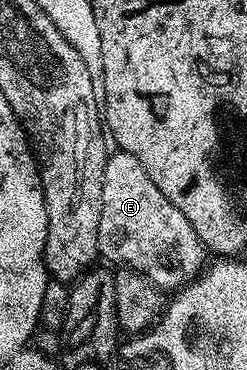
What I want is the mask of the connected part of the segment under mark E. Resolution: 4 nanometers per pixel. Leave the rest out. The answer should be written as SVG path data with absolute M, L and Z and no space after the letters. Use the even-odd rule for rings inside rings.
M117 149L106 158L105 172L103 173L103 197L101 198L101 212L99 213L99 233L97 234L97 250L100 258L110 259L121 269L138 271L147 277L162 292L173 293L196 279L206 266L207 248L201 238L195 233L191 221L163 197L159 185L147 177L143 165L131 153Z

